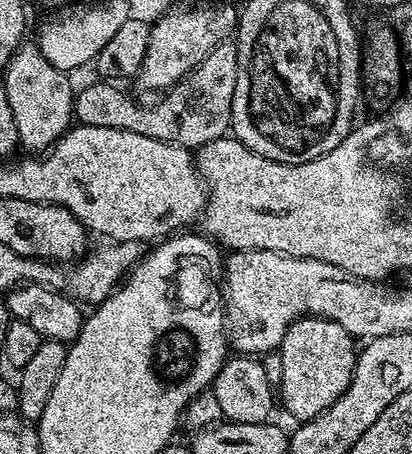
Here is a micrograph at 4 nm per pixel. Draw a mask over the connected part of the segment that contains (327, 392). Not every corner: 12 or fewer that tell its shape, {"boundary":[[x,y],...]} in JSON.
{"boundary":[[308,315],[282,337],[278,399],[318,417],[350,385],[357,344]]}

